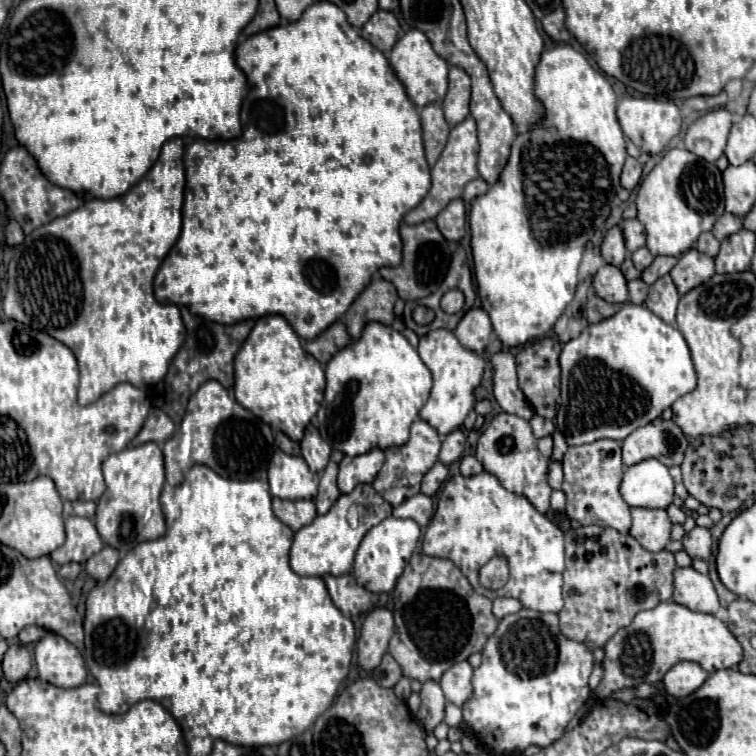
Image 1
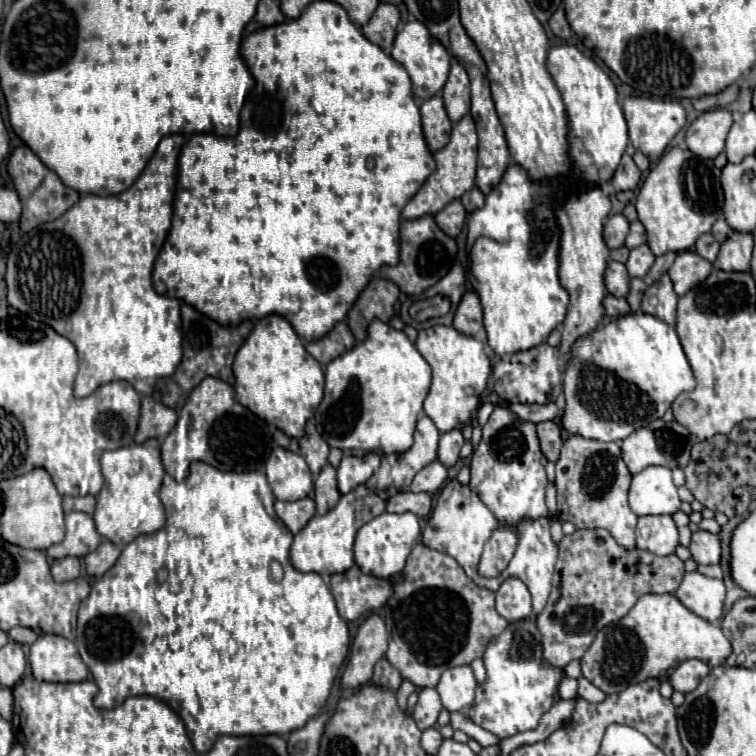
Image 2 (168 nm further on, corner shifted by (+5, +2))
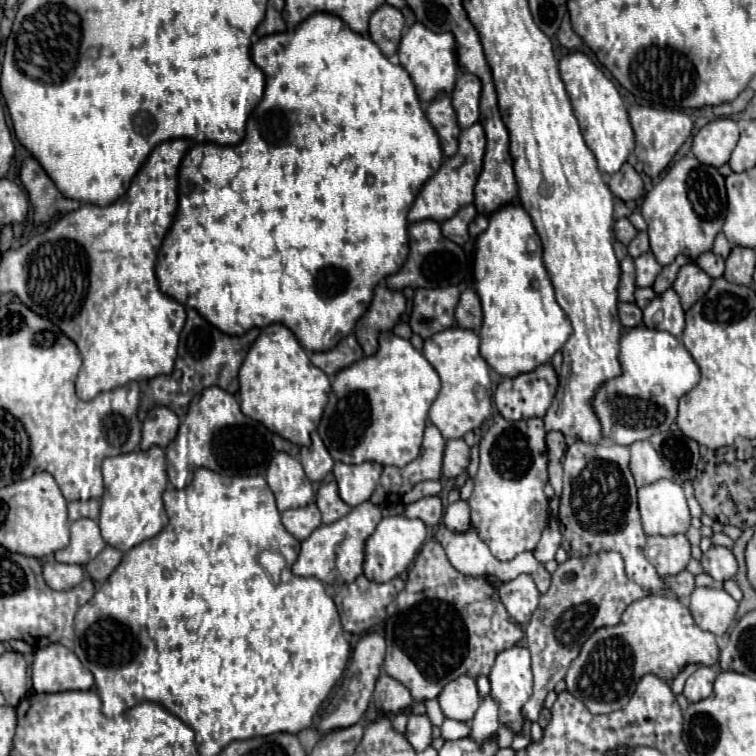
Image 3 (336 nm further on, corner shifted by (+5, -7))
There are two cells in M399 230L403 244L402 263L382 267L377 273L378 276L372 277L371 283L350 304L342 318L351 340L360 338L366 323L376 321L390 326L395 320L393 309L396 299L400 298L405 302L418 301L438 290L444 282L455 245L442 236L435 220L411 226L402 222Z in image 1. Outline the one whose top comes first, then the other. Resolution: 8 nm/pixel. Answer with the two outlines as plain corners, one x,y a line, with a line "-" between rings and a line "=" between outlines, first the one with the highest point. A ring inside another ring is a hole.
435,220
411,226
402,222
399,230
403,244
402,263
397,266
384,266
377,275
394,285
400,299
405,302
418,301
438,290
444,282
455,245
442,236
=
378,276
372,277
371,283
350,304
342,318
351,340
360,338
366,323
376,321
390,326
395,320
393,309
398,298
390,281

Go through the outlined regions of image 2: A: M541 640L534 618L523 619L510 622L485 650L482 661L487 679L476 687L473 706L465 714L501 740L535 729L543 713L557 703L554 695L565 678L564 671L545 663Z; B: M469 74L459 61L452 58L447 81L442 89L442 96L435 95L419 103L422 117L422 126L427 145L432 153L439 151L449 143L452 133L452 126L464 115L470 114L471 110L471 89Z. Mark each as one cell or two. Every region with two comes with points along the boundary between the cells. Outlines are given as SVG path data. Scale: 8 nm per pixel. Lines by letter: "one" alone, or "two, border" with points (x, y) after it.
A: one
B: two, border (442, 95), (446, 115), (453, 124)

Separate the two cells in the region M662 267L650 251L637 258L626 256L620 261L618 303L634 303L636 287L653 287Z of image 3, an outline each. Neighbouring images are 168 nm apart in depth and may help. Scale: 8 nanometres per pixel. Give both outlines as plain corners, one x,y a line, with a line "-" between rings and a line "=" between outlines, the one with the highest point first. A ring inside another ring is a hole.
650,251
641,254
633,259
633,265
636,272
636,287
653,287
657,275
662,269
655,255
=
631,256
620,261
620,279
618,285
618,303
634,303
636,289
636,272

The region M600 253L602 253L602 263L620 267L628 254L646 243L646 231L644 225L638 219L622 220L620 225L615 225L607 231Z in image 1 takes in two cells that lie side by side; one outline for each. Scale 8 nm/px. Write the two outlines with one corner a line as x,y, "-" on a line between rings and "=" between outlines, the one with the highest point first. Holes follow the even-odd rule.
626,219
622,220
621,230
625,239
625,247
628,254
642,246
646,243
646,231
644,225
638,221
638,219
=
615,225
607,231
602,245
600,245
600,253
602,253
602,263
620,267
628,255
625,247
625,239
620,225

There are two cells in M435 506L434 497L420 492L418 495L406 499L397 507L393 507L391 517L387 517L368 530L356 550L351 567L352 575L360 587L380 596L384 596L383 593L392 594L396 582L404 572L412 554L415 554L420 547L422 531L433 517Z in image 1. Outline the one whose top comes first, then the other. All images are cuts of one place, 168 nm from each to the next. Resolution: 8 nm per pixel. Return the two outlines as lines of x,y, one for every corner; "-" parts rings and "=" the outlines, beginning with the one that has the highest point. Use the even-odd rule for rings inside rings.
420,492
418,495
406,499
397,507
393,507
392,516
397,519
413,519
418,523
418,526
424,529
433,517
435,506
434,497
=
387,517
378,525
368,530
356,550
354,563
351,567
356,583
365,590
384,596
383,593
392,594
396,582
408,565
412,554
420,547
423,529
413,519
397,519

